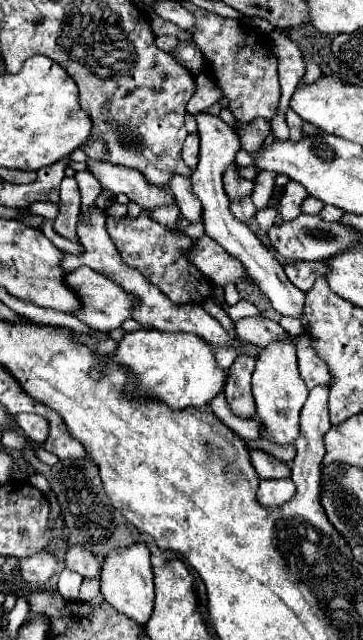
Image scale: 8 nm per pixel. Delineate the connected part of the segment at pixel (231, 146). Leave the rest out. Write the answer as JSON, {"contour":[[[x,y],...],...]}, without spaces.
{"contour":[[[202,112],[202,114],[196,116],[196,122],[198,122],[198,136],[200,136],[200,162],[198,162],[196,170],[192,172],[192,176],[190,176],[190,182],[192,182],[194,194],[200,198],[202,206],[204,206],[206,234],[210,238],[214,238],[230,256],[234,256],[236,260],[242,262],[246,274],[270,298],[270,302],[272,302],[272,306],[276,308],[278,314],[300,318],[306,294],[302,290],[298,290],[292,282],[288,282],[288,278],[284,274],[284,268],[270,254],[270,250],[266,250],[262,246],[262,242],[252,234],[252,230],[244,222],[236,220],[232,216],[230,208],[228,208],[228,196],[226,196],[224,186],[222,186],[222,174],[234,162],[236,154],[242,150],[240,138],[236,136],[236,132],[228,124],[224,124],[214,114]]]}

